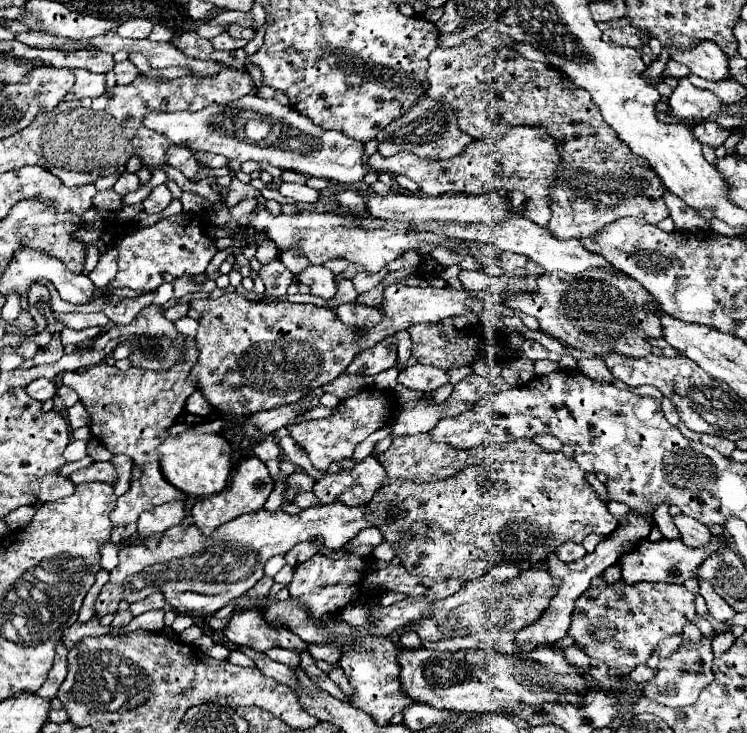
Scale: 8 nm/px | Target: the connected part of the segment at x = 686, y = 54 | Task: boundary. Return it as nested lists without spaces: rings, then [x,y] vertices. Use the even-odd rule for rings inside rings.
[[[699,43],[695,49],[691,51],[675,51],[673,47],[669,49],[671,59],[685,63],[691,73],[709,79],[709,81],[723,81],[723,79],[731,79],[729,75],[729,57],[713,43]]]

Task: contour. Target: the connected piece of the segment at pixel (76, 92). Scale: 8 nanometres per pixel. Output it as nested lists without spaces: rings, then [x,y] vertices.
[[[75,69],[75,85],[71,87],[65,101],[83,99],[83,97],[99,97],[105,93],[105,75],[91,73],[87,69]]]

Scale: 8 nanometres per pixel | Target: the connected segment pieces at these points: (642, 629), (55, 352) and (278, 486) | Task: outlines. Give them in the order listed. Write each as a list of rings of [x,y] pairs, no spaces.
[[[595,577],[591,581],[591,587],[577,599],[577,605],[571,615],[569,635],[575,639],[575,645],[579,645],[589,657],[607,663],[607,667],[613,675],[627,677],[639,663],[645,663],[649,659],[649,655],[655,651],[657,643],[663,637],[681,633],[685,623],[697,623],[697,611],[695,611],[693,599],[695,599],[695,595],[689,593],[683,585],[623,583],[623,581],[609,583],[603,577]]]
[[[55,333],[53,337],[55,337],[57,341],[53,339],[53,343],[41,347],[41,349],[37,351],[37,355],[33,357],[33,365],[45,365],[45,363],[53,363],[53,361],[59,361],[59,359],[61,359],[61,355],[63,355],[63,345],[61,345],[61,341],[59,341],[59,333]]]
[[[275,477],[273,479],[273,491],[271,491],[271,495],[269,495],[269,499],[267,499],[267,503],[265,503],[265,509],[269,509],[269,511],[277,511],[277,509],[281,509],[281,503],[283,503],[283,493],[285,493],[285,483],[279,479],[279,477]]]

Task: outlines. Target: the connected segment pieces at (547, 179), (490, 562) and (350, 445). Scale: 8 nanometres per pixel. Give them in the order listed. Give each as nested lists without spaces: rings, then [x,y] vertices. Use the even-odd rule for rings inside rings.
[[[513,127],[503,139],[483,139],[473,141],[461,155],[445,161],[423,161],[409,151],[401,151],[393,157],[383,157],[375,153],[367,159],[367,167],[375,171],[391,171],[395,175],[405,175],[413,179],[425,195],[445,195],[445,193],[483,193],[483,191],[521,191],[527,197],[523,217],[535,221],[537,225],[547,225],[549,221],[549,187],[555,179],[555,167],[559,165],[557,145],[543,129],[535,127]]]
[[[525,441],[523,457],[517,461],[481,463],[437,483],[417,485],[395,479],[395,483],[377,491],[369,505],[373,511],[379,511],[379,517],[373,517],[373,521],[379,523],[385,541],[391,543],[401,565],[411,575],[425,575],[435,581],[451,577],[471,581],[483,573],[491,573],[497,581],[509,581],[527,569],[545,567],[547,555],[565,541],[581,543],[589,533],[609,535],[615,531],[619,521],[609,513],[585,477],[587,473],[579,469],[573,457],[569,459],[561,451],[551,453],[533,441]],[[489,469],[503,471],[503,477],[495,483],[495,499],[481,495],[483,491],[493,491],[491,485],[483,485],[491,475]],[[387,507],[405,509],[405,517],[391,525],[381,523],[381,513]],[[421,521],[427,521],[431,537],[415,537],[409,531]],[[401,533],[407,537],[403,549],[399,549]]]
[[[365,387],[357,395],[345,399],[339,403],[337,411],[329,417],[317,419],[317,421],[299,421],[291,423],[287,429],[291,437],[305,449],[307,457],[311,459],[313,467],[319,471],[327,471],[327,467],[333,461],[349,459],[355,451],[355,447],[373,431],[385,427],[391,421],[393,415],[393,397],[391,391],[375,389],[375,387]]]

